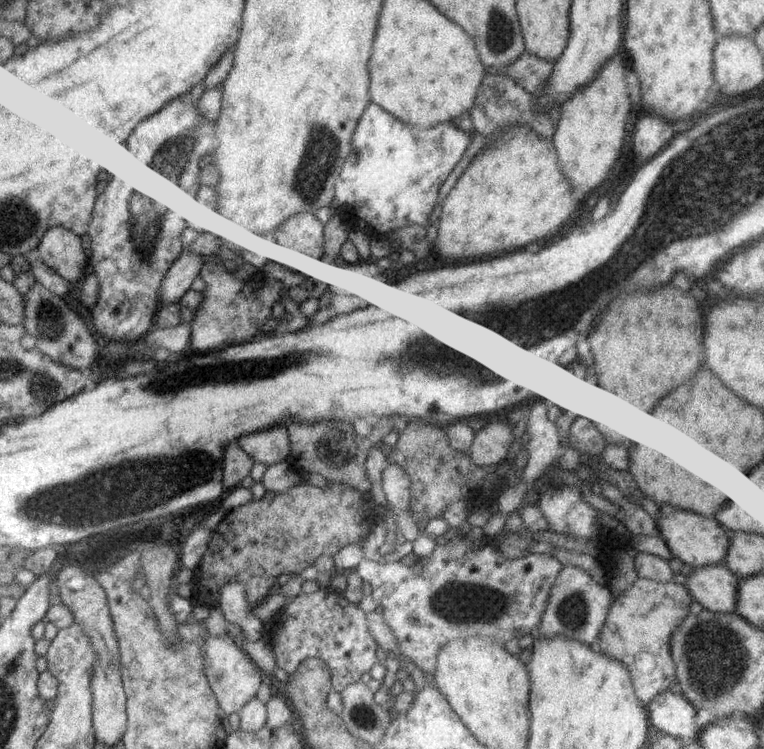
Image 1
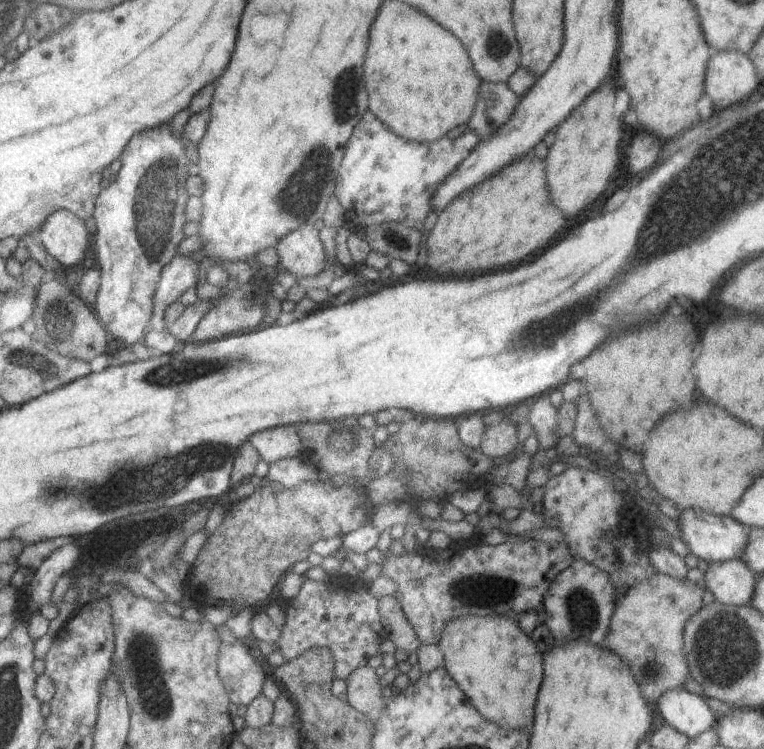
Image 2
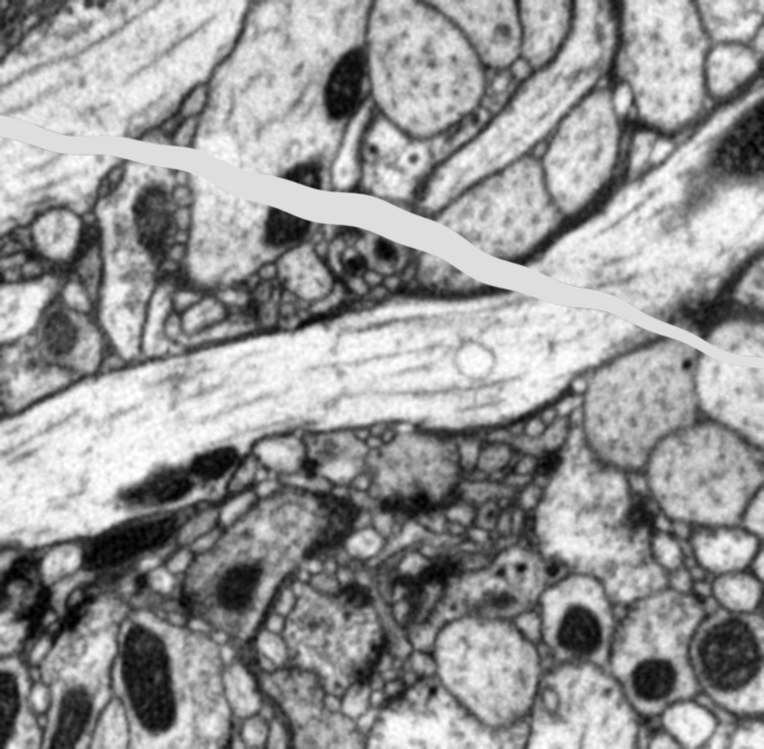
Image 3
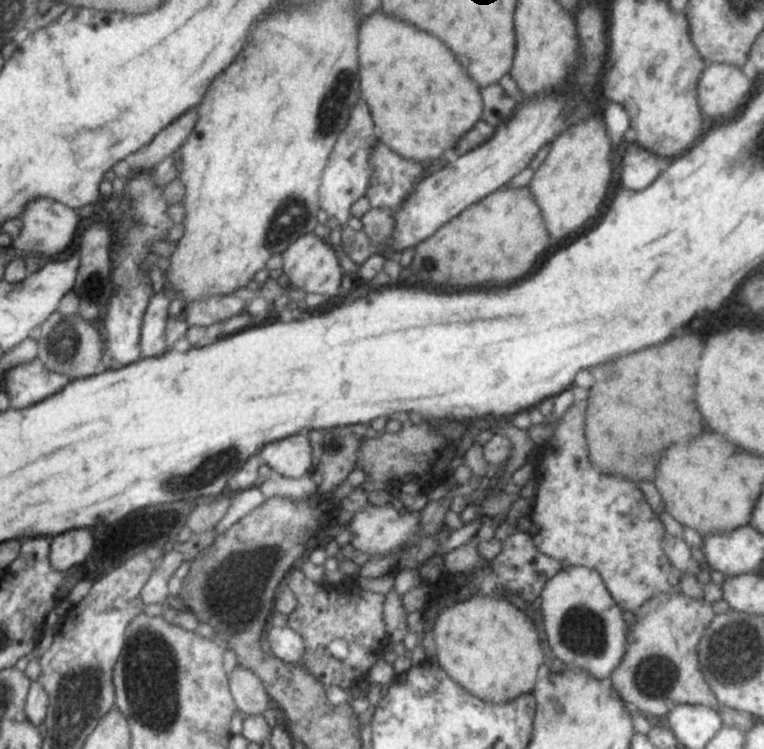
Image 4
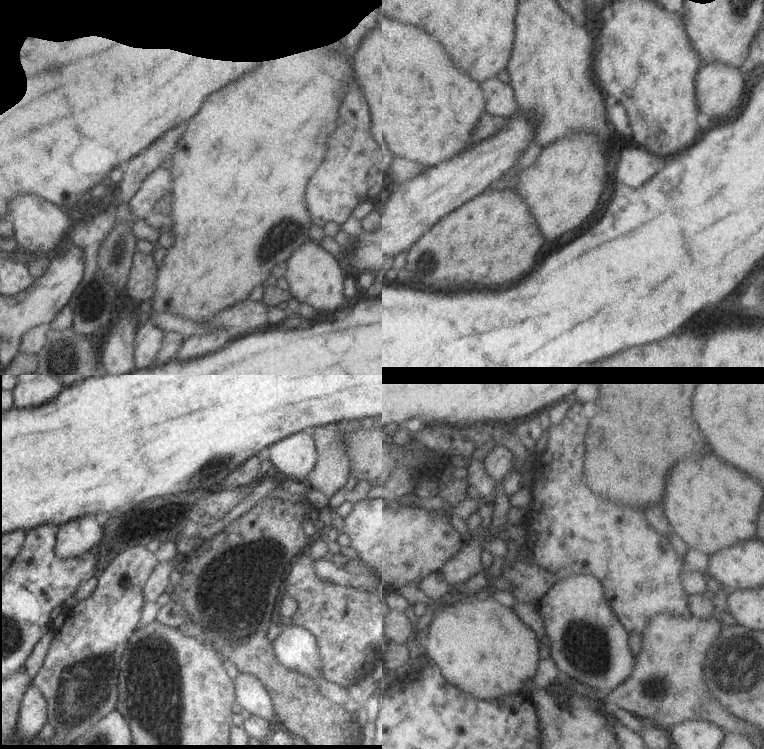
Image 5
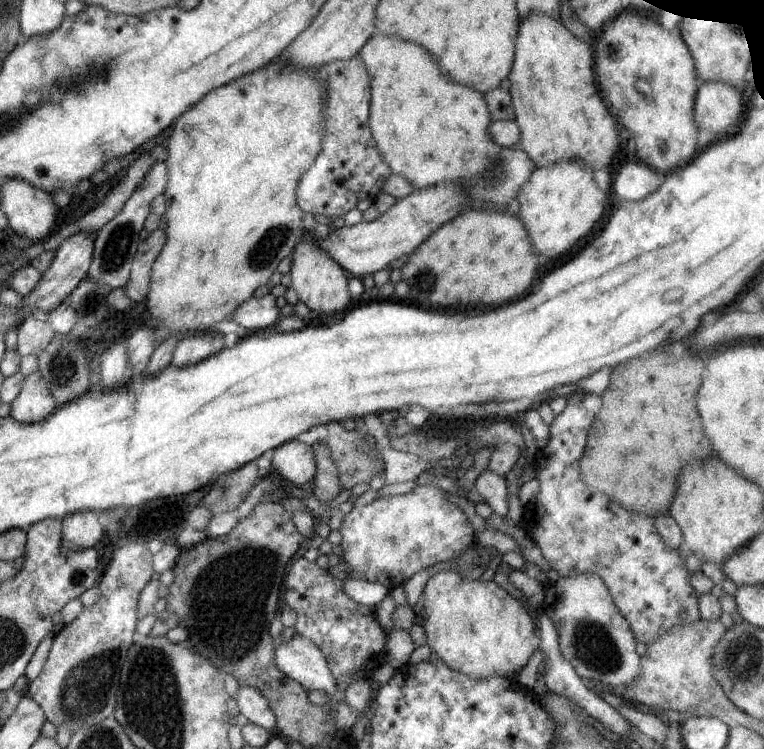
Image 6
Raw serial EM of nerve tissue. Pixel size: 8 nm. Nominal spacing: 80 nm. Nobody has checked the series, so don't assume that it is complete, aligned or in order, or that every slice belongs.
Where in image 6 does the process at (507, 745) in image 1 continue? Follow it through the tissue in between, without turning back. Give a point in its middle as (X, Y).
(477, 629)

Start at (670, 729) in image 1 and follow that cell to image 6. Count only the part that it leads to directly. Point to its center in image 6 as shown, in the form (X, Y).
(707, 737)

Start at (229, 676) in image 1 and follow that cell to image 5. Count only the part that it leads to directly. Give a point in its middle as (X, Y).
(251, 695)

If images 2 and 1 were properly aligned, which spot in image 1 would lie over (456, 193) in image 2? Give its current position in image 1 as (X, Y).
(461, 184)

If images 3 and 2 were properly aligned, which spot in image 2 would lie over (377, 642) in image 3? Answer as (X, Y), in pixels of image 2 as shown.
(381, 630)

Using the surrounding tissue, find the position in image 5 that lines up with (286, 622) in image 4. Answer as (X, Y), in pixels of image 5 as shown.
(287, 618)

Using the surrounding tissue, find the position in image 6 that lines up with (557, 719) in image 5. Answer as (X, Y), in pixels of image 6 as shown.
(558, 710)

